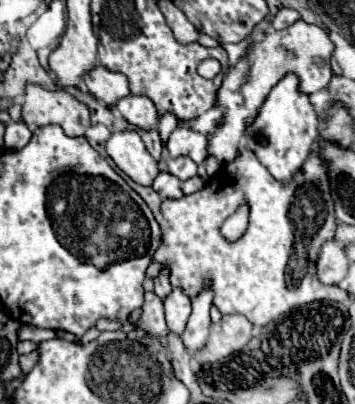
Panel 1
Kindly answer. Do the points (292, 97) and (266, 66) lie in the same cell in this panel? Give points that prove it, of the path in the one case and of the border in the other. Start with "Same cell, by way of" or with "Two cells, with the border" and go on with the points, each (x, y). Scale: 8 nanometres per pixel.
Two cells, with the border (256, 116), (260, 106), (268, 97), (270, 90), (286, 74), (296, 74), (299, 78), (299, 89), (304, 94), (309, 95)

